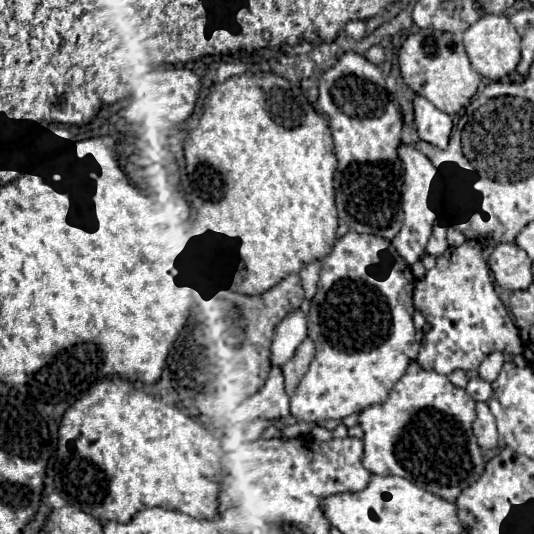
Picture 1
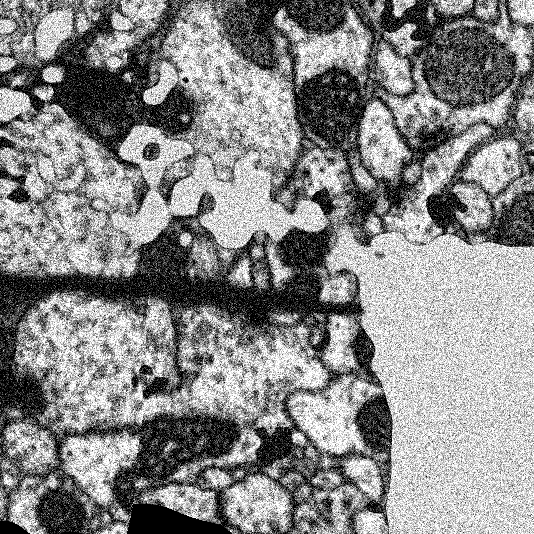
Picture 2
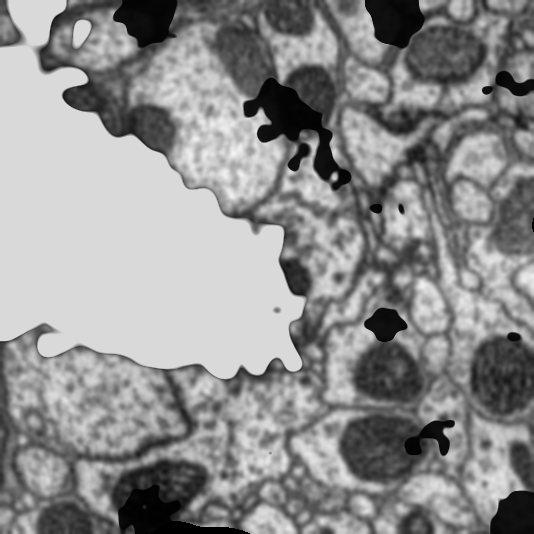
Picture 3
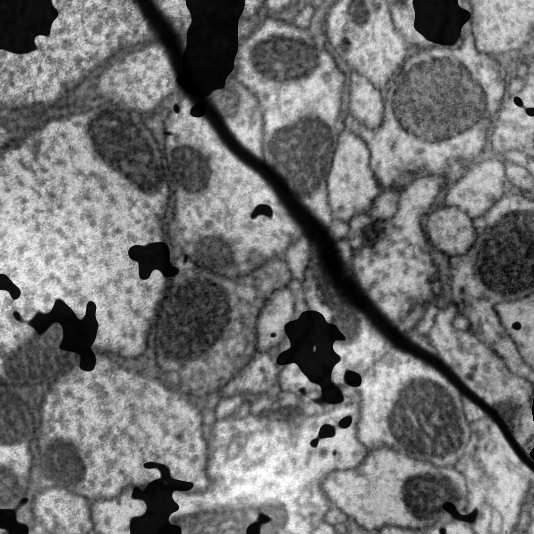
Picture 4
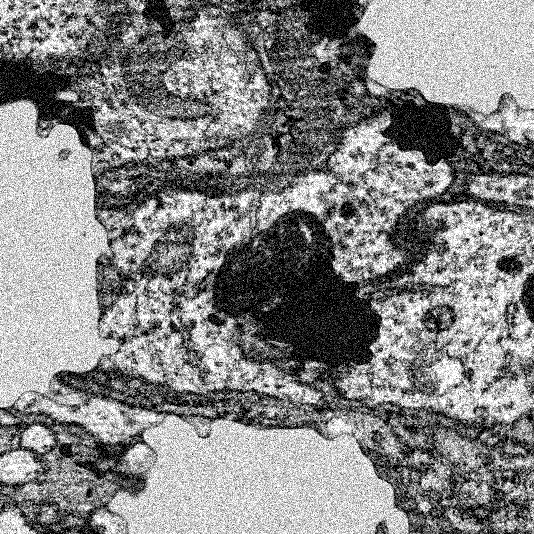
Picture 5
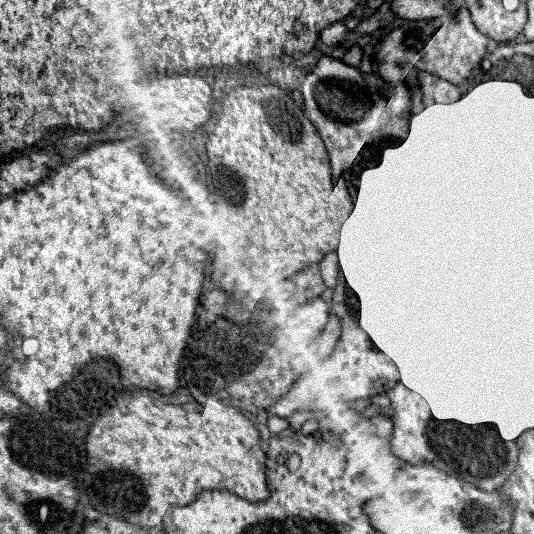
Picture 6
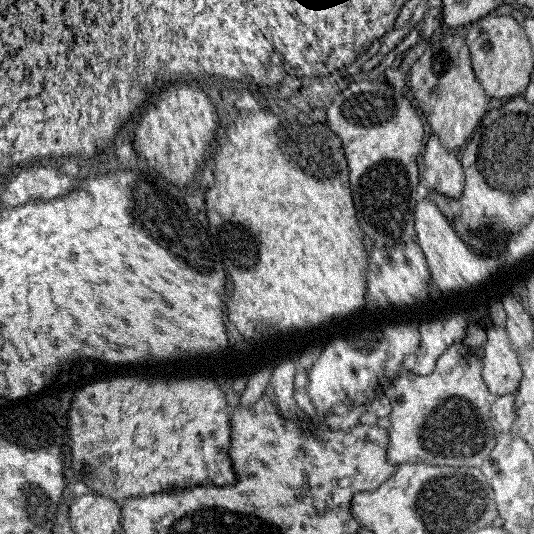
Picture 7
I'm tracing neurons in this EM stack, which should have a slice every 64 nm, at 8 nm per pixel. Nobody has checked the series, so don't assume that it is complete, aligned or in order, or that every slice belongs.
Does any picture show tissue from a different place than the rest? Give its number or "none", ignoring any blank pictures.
5

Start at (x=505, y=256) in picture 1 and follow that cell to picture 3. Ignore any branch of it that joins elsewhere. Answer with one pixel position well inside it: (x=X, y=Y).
(x=470, y=203)

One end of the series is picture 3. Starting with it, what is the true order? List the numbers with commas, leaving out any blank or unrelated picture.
3, 7, 2, 4, 6, 1

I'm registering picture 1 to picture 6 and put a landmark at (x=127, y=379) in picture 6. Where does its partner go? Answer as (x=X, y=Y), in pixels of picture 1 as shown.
(x=112, y=368)

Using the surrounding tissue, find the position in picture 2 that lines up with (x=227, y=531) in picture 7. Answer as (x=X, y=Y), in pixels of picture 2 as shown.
(x=173, y=446)

